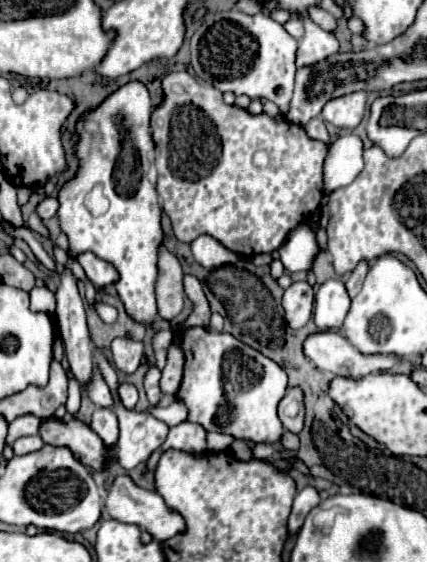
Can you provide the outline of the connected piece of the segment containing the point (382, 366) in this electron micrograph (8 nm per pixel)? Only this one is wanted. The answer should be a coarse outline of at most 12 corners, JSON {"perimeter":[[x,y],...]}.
{"perimeter":[[339,331],[305,339],[303,353],[333,375],[387,371],[393,355],[363,355]]}

